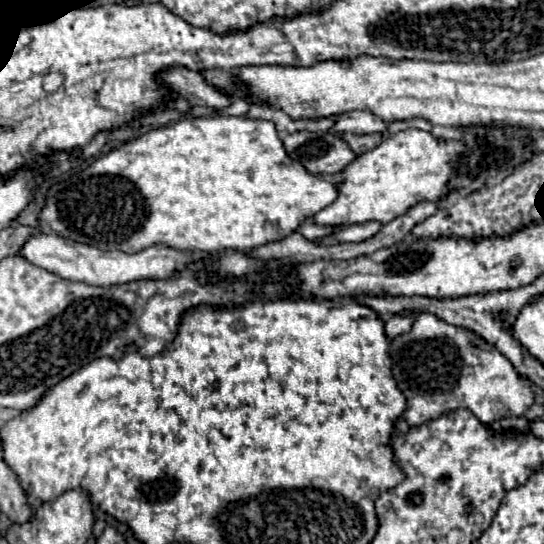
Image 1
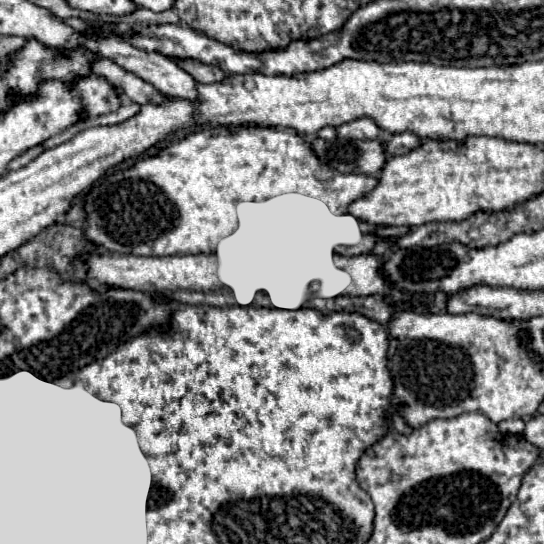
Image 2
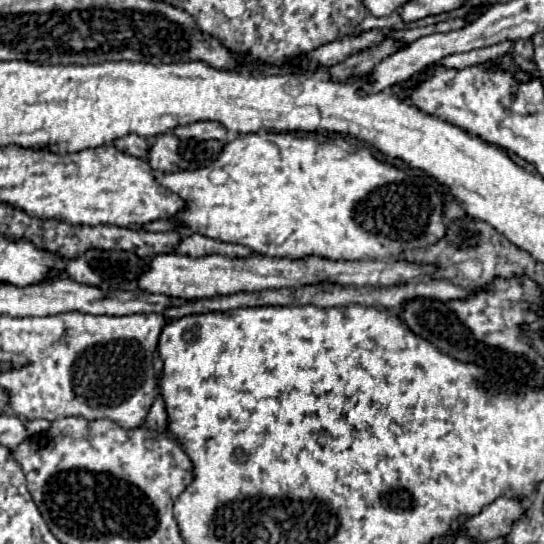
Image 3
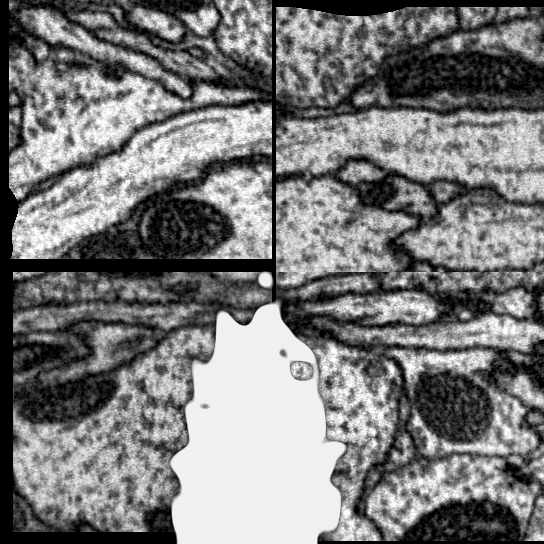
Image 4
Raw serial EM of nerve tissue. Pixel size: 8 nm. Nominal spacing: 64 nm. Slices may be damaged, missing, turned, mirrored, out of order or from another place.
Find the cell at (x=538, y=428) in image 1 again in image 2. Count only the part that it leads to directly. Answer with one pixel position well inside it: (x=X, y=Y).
(x=543, y=431)

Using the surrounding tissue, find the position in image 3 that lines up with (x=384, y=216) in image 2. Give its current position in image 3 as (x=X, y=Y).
(x=159, y=216)

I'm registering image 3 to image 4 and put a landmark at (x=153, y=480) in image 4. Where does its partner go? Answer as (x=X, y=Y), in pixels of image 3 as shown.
(x=417, y=462)

